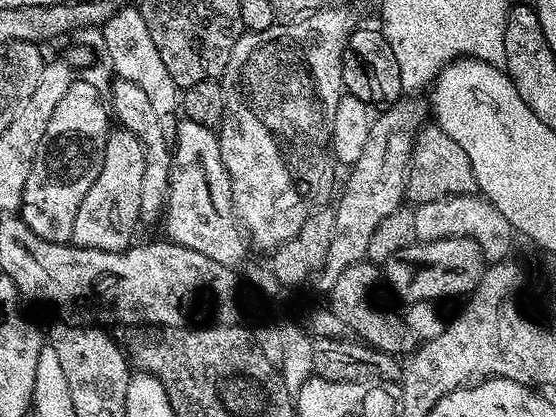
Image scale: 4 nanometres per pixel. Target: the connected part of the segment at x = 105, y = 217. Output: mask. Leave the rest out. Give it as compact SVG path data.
M125 127L117 129L117 132L116 129L109 131L102 170L94 180L94 186L86 192L86 198L82 198L78 214L74 214L71 243L81 248L125 252L133 247L132 235L136 232L136 224L141 223L141 189L145 173L142 146L139 139Z

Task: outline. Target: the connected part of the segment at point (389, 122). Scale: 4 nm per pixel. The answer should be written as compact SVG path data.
M408 98L389 107L376 119L373 119L370 138L366 150L356 164L351 165L348 185L340 196L340 205L334 208L336 225L330 243L330 250L322 267L328 282L338 278L346 266L361 263L368 255L370 238L378 230L378 222L401 207L406 196L406 173L410 163L410 153L414 137L429 119L430 108L427 103Z

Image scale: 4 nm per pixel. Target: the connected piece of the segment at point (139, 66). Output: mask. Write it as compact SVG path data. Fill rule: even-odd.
M117 7L116 13L102 26L104 32L104 48L112 59L112 68L117 77L129 80L140 86L143 93L150 98L154 111L161 118L168 118L178 112L182 100L181 89L177 88L174 78L166 71L162 58L150 38L150 30L146 30L146 22L142 18L139 7Z

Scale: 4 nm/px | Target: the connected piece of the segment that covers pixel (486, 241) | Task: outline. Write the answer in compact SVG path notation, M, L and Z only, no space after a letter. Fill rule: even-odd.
M469 194L467 196L443 196L440 200L431 200L419 205L415 209L416 239L445 240L455 236L465 236L473 240L485 261L499 262L509 255L512 248L514 229L510 222L506 222L506 214L502 214L483 195Z

